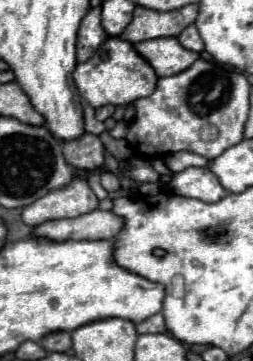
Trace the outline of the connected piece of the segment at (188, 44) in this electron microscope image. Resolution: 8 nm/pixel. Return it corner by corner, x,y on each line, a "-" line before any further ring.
194,25
186,27
186,29
180,33
178,41
180,41
182,47
186,47
186,49
190,49
190,51
198,51
198,53
200,53
200,51
204,49
204,43
202,43
202,39
200,39
200,33
196,31

